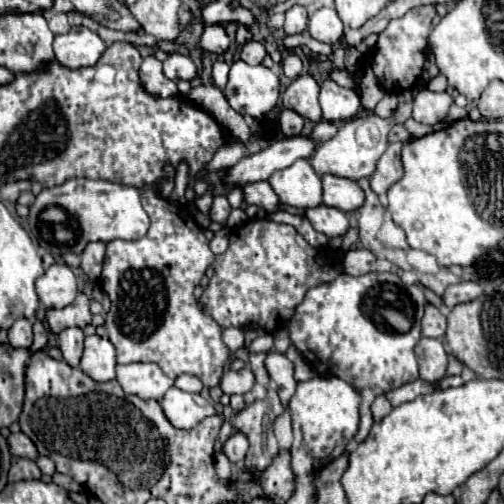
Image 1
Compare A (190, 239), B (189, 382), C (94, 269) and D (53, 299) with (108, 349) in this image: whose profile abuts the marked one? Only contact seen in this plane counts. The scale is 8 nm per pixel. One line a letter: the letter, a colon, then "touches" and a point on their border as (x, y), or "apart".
A: touches (114, 347)
B: apart
C: apart
D: apart

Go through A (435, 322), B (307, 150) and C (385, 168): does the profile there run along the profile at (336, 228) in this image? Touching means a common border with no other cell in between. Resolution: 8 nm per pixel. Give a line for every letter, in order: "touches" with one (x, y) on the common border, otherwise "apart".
A: apart
B: apart
C: apart

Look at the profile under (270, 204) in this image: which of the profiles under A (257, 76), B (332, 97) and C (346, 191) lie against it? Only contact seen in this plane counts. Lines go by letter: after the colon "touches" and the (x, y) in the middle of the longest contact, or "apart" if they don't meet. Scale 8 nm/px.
A: apart
B: apart
C: apart

